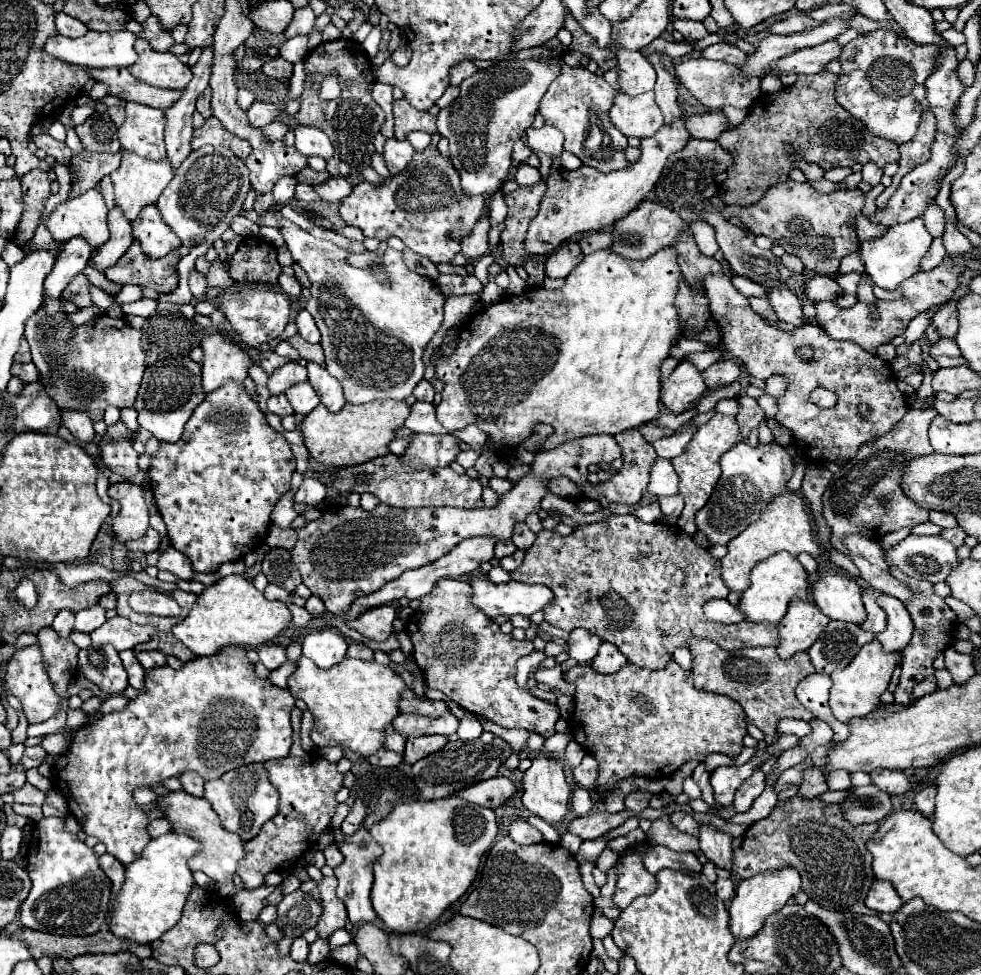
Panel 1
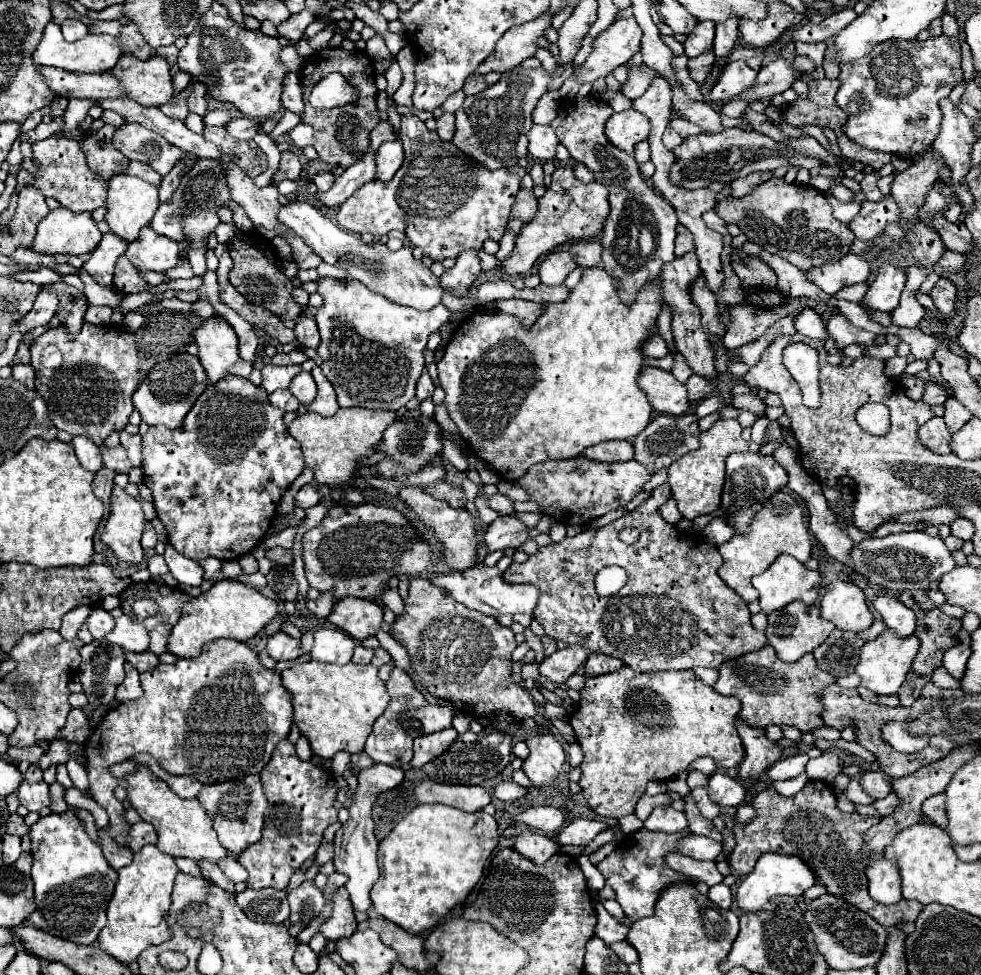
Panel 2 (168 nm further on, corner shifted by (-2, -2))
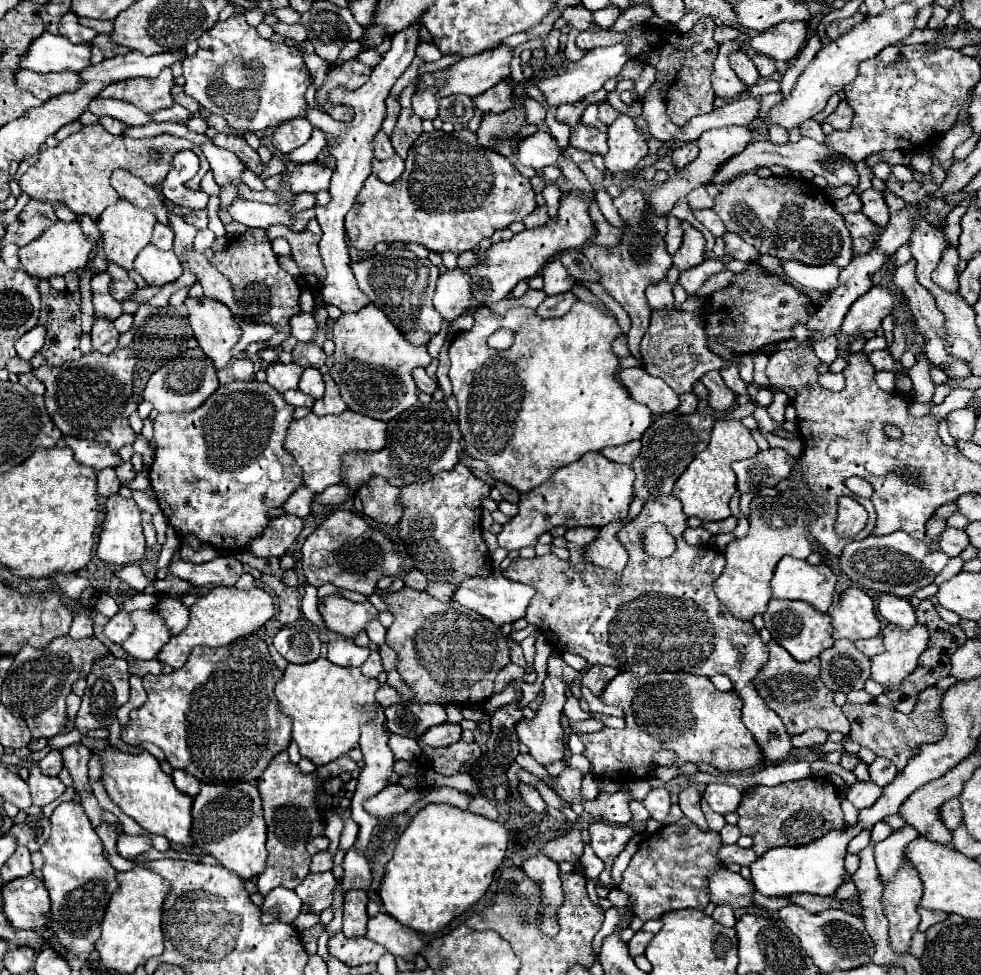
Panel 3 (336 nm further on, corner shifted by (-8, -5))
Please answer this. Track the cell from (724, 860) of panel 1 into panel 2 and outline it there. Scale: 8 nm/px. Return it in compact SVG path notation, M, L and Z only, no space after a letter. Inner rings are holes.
M690 795L684 799L684 803L686 803L684 813L686 813L686 817L688 817L688 827L690 827L690 831L696 833L696 835L704 835L704 837L710 837L710 839L722 843L722 841L724 841L724 835L712 825L710 819L706 819L706 817L702 817L702 813L698 813L698 807L694 805L694 801L692 801Z

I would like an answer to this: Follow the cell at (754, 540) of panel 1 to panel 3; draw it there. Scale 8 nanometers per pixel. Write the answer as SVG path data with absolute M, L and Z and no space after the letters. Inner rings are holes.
M790 492L778 496L756 496L750 502L750 530L744 538L734 540L726 546L726 566L718 576L716 584L712 584L716 596L728 612L732 612L738 620L752 620L756 614L764 614L766 606L772 598L768 590L768 582L772 580L774 568L782 556L792 558L808 558L812 552L808 532L806 532L806 510Z

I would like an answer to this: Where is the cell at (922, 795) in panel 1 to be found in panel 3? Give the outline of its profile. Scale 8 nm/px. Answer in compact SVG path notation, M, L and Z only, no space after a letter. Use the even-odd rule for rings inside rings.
M952 798L948 802L944 802L940 806L940 814L942 814L942 822L946 824L948 830L954 830L960 822L962 822L962 806L958 798Z

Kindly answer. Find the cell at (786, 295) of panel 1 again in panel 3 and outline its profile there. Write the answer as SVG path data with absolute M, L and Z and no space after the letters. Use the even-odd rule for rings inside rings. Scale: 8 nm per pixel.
M816 336L814 352L820 358L820 362L832 364L836 360L836 356L838 356L838 340L836 340L836 336L828 336L828 338Z

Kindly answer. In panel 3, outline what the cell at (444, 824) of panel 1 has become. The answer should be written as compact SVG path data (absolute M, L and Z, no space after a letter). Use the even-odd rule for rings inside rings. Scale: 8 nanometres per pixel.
M428 804L412 818L410 826L404 830L404 834L396 844L394 856L384 870L384 880L378 892L382 898L384 910L394 920L398 920L400 924L420 934L440 932L486 894L486 890L494 880L494 872L504 862L506 846L508 846L508 832L502 824L488 820L484 816L472 814L468 810L460 810L450 804Z

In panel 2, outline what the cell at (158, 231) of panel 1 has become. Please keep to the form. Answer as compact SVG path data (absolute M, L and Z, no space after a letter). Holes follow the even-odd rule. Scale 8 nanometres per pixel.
M152 225L142 227L140 237L128 245L124 255L128 255L130 261L140 271L162 271L164 273L176 267L180 261L178 243L154 233Z

